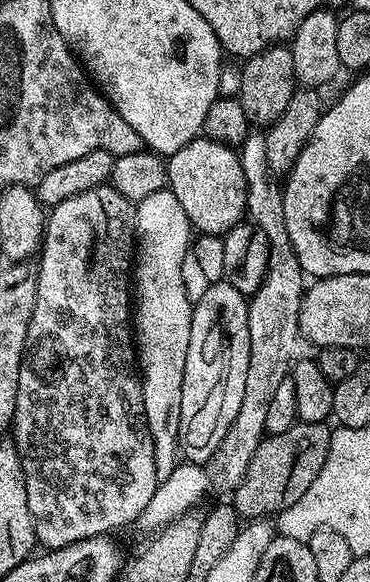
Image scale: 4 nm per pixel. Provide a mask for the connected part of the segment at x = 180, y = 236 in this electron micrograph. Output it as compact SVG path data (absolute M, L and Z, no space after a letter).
M171 190L151 193L136 204L137 233L135 236L135 346L139 360L143 409L147 429L155 449L155 473L158 480L171 477L179 462L179 413L183 410L183 365L187 365L187 345L191 341L191 317L194 300L187 297L183 285L183 257L191 251L191 228L179 197Z

